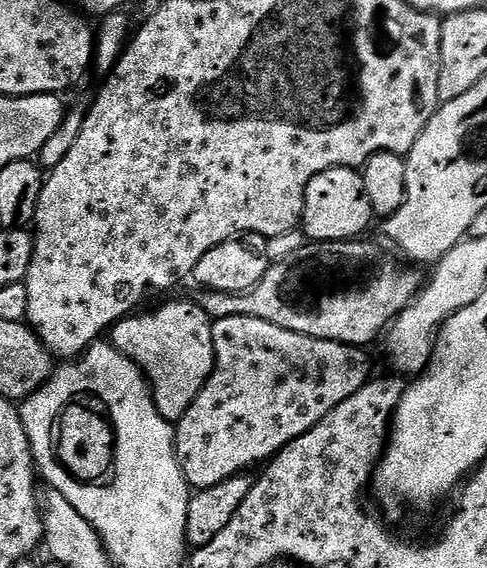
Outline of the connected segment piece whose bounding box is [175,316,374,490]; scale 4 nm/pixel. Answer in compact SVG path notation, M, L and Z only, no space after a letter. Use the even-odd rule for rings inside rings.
M222 318L213 323L212 333L216 369L190 410L175 425L176 457L182 474L196 490L218 486L218 482L226 482L231 476L247 473L255 464L271 461L290 442L318 426L334 406L342 406L350 394L358 394L374 376L363 347L310 338L274 326L274 322L262 322L262 318Z

